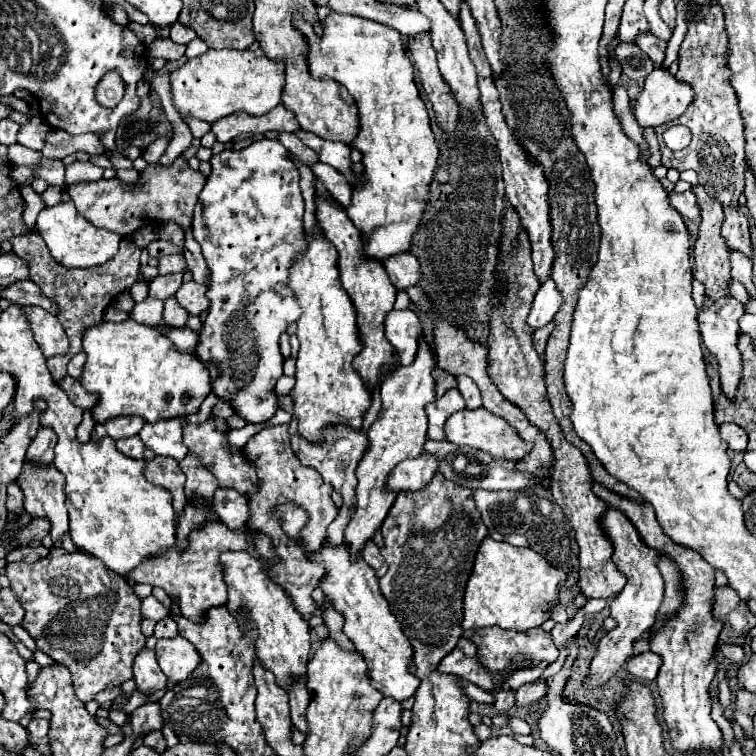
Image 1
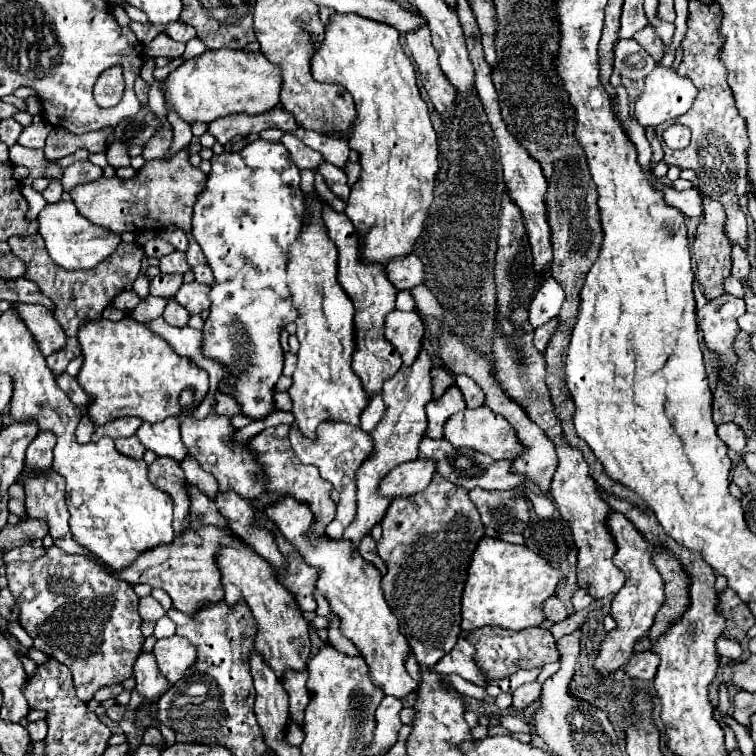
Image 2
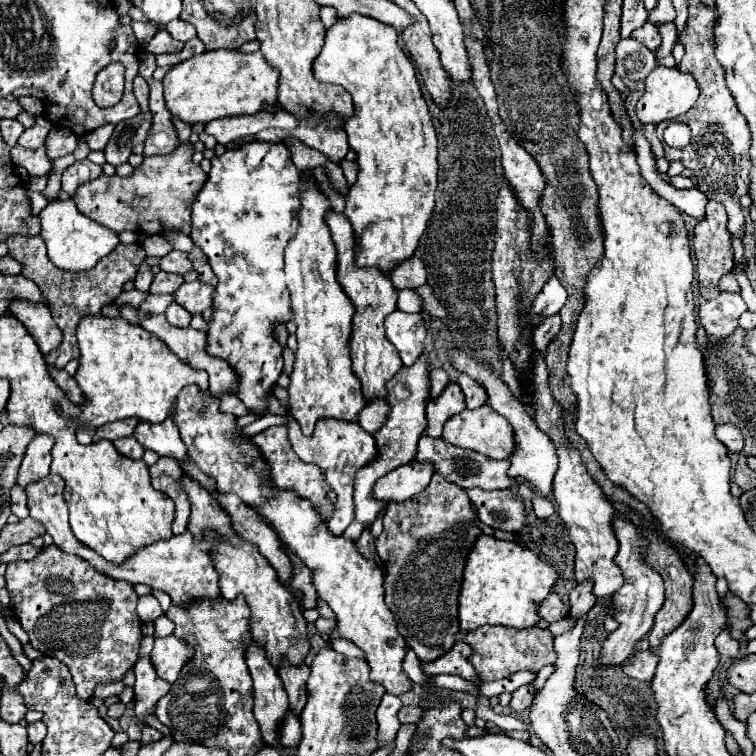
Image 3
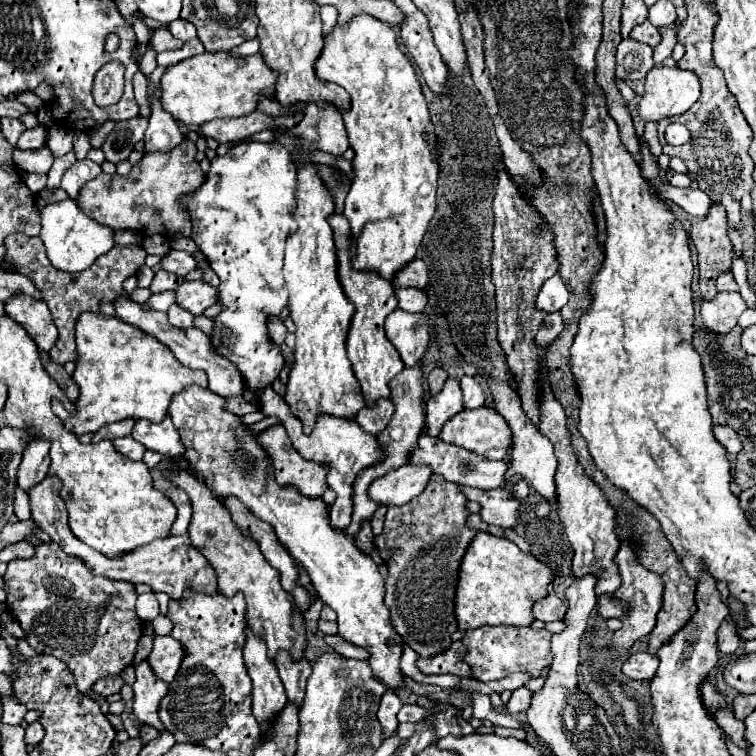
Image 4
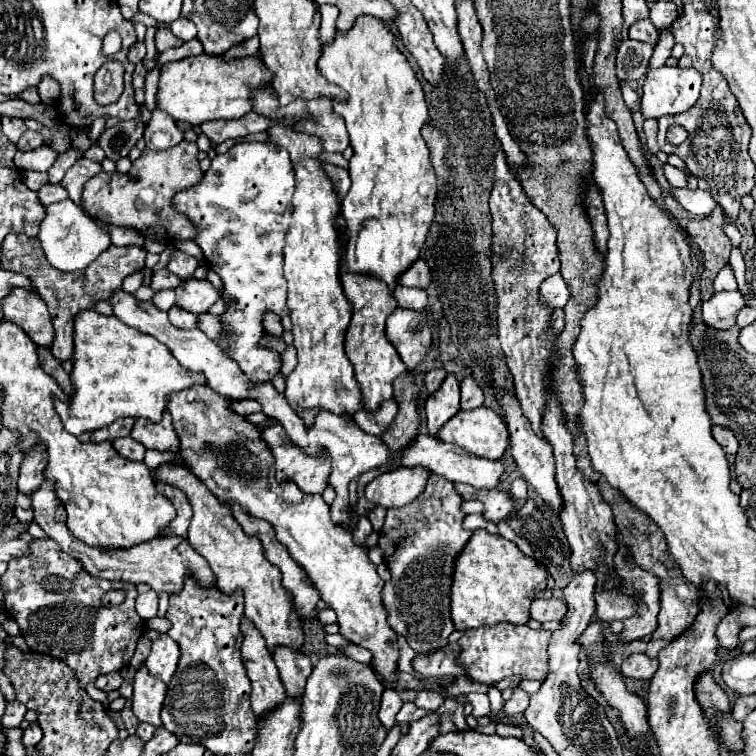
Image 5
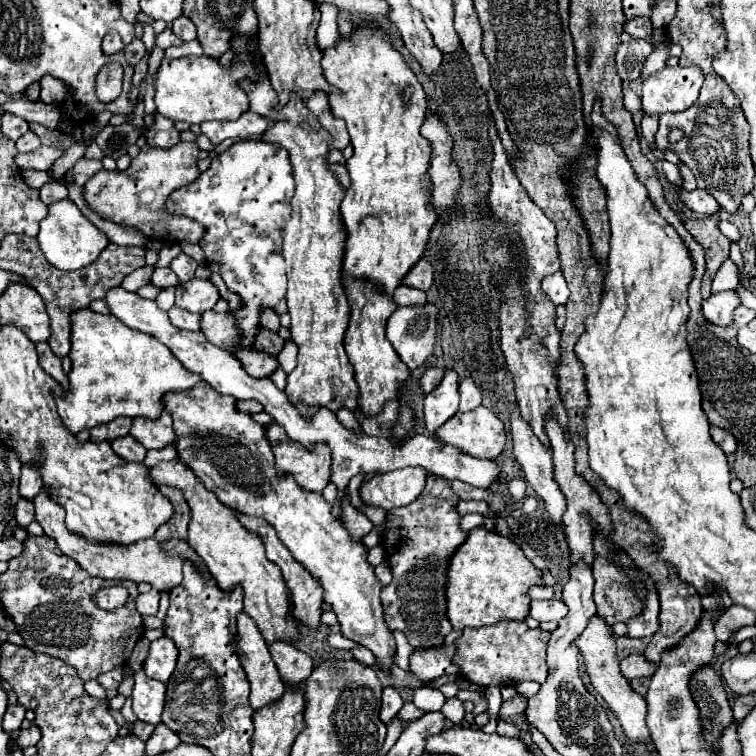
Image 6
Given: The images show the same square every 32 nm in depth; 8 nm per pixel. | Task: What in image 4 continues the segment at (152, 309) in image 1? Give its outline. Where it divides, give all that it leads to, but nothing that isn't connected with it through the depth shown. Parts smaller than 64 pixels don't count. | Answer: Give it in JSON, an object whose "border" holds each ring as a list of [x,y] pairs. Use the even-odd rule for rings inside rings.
{"border":[[[158,292],[158,294],[152,294],[150,296],[150,300],[146,302],[150,308],[154,308],[154,310],[168,310],[170,308],[170,304],[174,302],[174,292]]]}

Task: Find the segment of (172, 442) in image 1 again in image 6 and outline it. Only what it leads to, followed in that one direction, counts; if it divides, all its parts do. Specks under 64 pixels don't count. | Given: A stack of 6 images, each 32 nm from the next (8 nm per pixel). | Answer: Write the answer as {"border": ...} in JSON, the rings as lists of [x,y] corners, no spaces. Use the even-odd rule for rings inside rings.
{"border":[[[166,410],[156,420],[136,418],[136,420],[132,420],[132,432],[130,432],[130,436],[134,436],[148,450],[150,448],[164,448],[166,444],[174,442],[172,418],[170,418],[170,414]]]}

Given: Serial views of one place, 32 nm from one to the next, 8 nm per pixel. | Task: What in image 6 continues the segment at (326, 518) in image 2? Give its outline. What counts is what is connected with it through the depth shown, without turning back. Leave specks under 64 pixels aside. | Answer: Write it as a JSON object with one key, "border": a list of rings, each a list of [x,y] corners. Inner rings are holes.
{"border":[[[270,424],[266,428],[266,436],[268,442],[272,446],[272,452],[276,456],[276,470],[280,474],[292,474],[296,478],[296,482],[310,492],[322,492],[324,486],[330,482],[330,474],[332,474],[332,454],[328,452],[328,444],[316,444],[316,448],[304,448],[302,444],[296,444],[296,440],[290,440],[288,434],[284,432],[284,428],[280,428],[280,424]]]}

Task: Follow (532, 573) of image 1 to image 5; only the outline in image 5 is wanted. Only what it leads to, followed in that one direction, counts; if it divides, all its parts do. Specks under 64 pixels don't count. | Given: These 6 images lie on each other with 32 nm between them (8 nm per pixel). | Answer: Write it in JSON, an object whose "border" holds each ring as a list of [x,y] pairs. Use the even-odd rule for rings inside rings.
{"border":[[[474,530],[468,544],[456,558],[450,588],[450,616],[456,630],[492,626],[498,622],[526,624],[530,618],[532,590],[546,588],[548,572],[532,558],[524,556],[520,548],[486,530]]]}

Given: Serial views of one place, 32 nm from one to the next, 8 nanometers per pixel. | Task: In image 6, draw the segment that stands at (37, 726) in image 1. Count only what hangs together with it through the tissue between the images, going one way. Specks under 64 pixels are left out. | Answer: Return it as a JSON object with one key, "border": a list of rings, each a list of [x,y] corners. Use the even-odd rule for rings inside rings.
{"border":[[[32,726],[32,728],[28,728],[28,730],[20,730],[20,732],[18,732],[18,738],[16,738],[16,742],[18,742],[18,746],[20,746],[22,750],[28,748],[28,746],[34,746],[38,740],[40,740],[40,730],[38,730],[38,726]]]}

